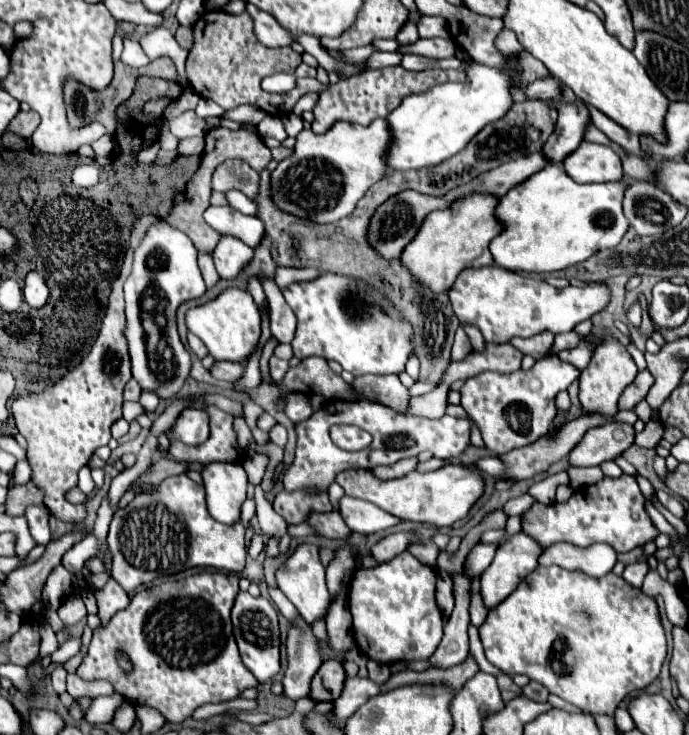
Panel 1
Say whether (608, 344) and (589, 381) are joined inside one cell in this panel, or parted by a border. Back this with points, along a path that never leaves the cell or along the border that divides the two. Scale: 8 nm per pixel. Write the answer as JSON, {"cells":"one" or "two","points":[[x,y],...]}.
{"cells":"one","points":[[594,380]]}

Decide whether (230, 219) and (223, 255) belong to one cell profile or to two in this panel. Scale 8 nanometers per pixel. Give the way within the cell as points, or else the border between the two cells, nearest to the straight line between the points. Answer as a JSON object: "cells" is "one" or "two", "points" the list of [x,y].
{"cells":"two","points":[[221,235],[232,235],[233,237],[239,238],[242,242],[245,242],[245,245],[251,246],[254,249]]}

